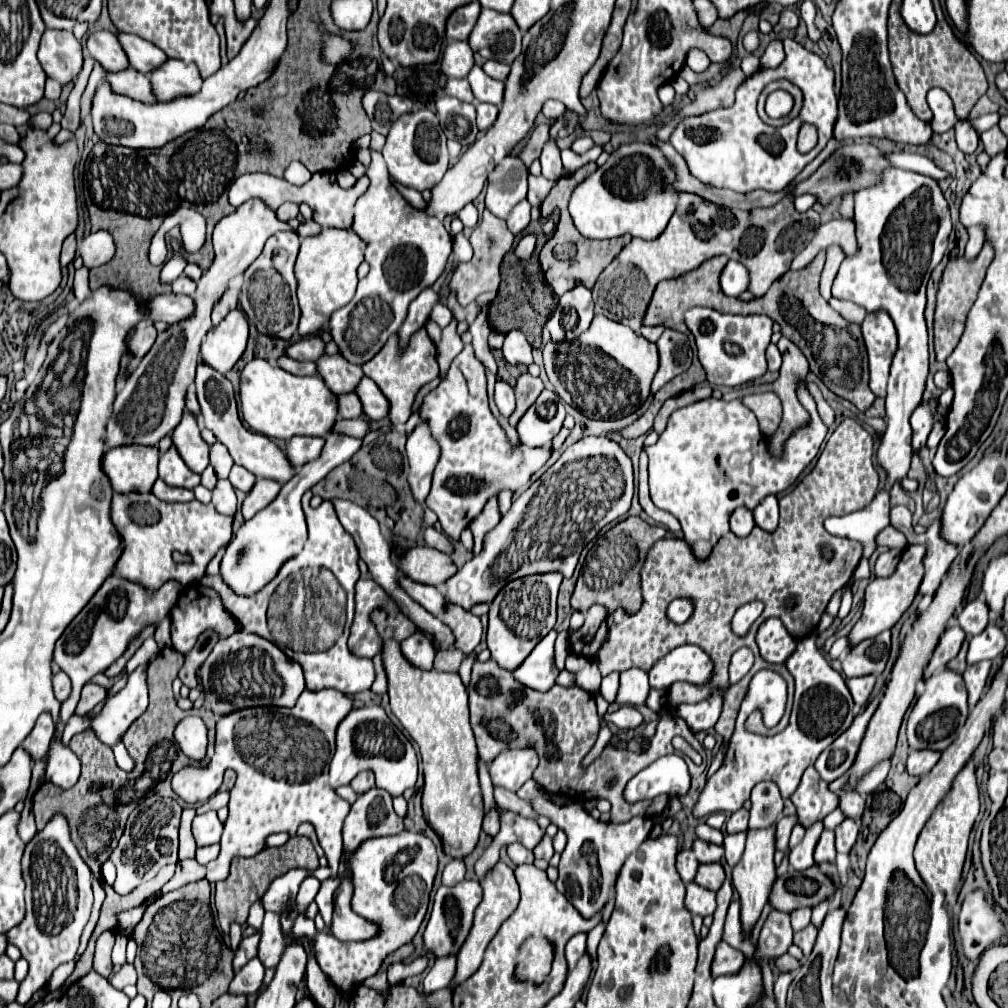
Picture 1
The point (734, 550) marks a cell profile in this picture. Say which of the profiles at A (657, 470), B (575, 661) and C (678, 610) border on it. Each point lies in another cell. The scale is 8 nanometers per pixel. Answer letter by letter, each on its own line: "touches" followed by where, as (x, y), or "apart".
A: touches (710, 550)
B: touches (598, 667)
C: touches (689, 615)

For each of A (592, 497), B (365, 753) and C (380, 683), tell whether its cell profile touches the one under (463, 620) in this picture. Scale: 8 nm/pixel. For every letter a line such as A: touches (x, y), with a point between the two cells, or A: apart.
A: touches (459, 606)
B: apart
C: apart

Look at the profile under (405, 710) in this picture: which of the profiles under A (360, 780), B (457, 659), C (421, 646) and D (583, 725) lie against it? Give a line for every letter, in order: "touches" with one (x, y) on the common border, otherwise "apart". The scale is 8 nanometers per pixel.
A: apart
B: touches (445, 671)
C: touches (412, 663)
D: touches (471, 725)

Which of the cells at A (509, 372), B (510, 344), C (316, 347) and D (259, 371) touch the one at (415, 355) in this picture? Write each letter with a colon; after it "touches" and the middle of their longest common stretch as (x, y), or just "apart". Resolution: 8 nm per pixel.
A: apart
B: apart
C: apart
D: apart

